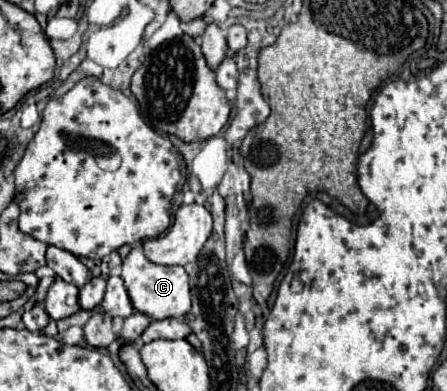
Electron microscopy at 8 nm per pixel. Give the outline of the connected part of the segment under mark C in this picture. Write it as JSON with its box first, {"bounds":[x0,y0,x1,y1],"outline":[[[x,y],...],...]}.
{"bounds":[121,249,191,319],"outline":[[[131,249],[131,253],[123,259],[121,265],[121,277],[125,281],[125,287],[129,291],[133,307],[147,315],[149,319],[167,319],[167,317],[185,317],[187,311],[191,309],[191,287],[189,287],[189,277],[183,267],[173,265],[173,267],[163,267],[151,263],[141,249]]]}

